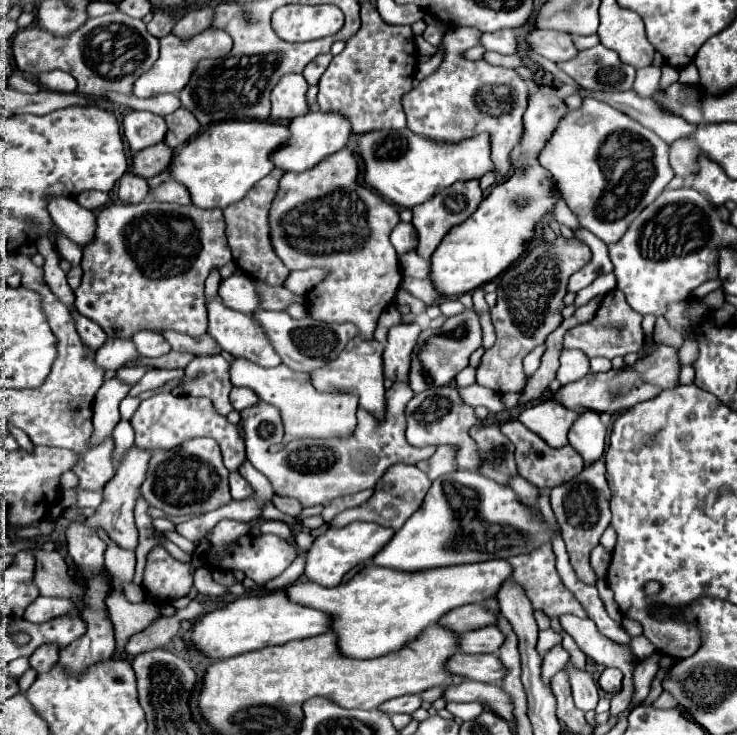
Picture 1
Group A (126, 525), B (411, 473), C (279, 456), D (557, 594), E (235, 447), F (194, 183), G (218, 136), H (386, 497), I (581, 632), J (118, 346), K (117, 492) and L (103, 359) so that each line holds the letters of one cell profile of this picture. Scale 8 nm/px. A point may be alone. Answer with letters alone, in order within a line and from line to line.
A K
B H
C
D
E
F G
I
J L

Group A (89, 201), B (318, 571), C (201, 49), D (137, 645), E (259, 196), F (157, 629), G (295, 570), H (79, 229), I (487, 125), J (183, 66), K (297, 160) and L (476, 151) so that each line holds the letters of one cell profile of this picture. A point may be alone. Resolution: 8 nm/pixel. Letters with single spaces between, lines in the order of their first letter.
A
B
C J
D F
E
G
H
I
K
L

